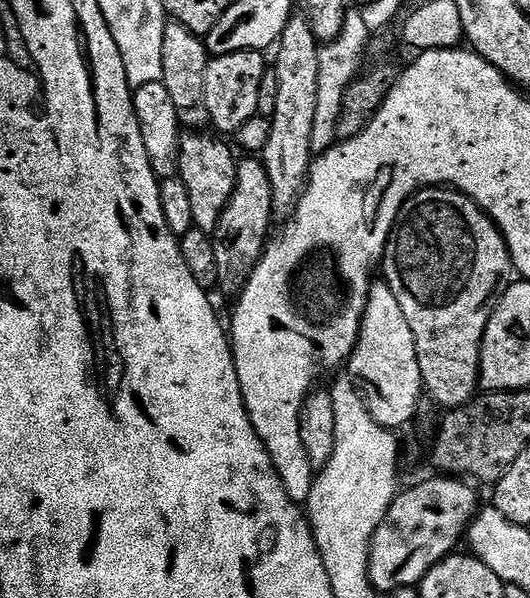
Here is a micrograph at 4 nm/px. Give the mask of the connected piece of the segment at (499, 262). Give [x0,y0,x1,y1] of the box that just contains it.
[382,185,513,409]

